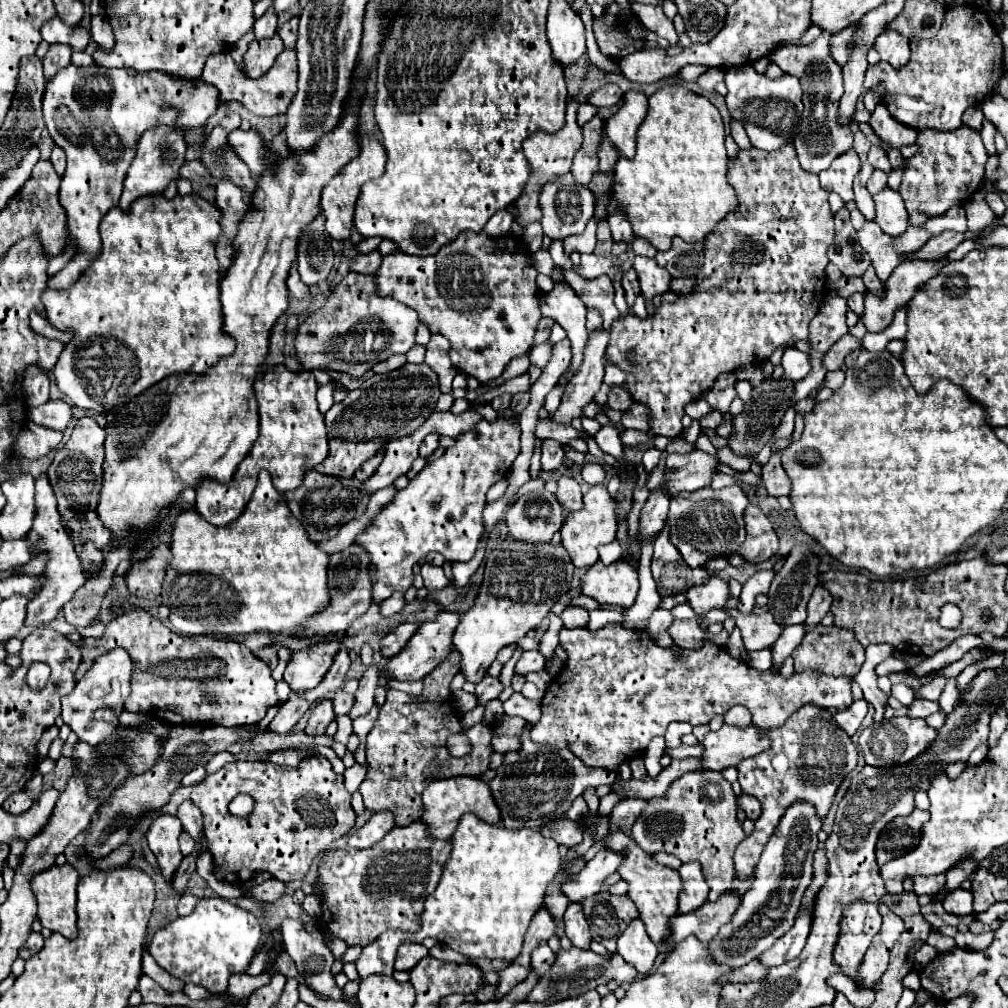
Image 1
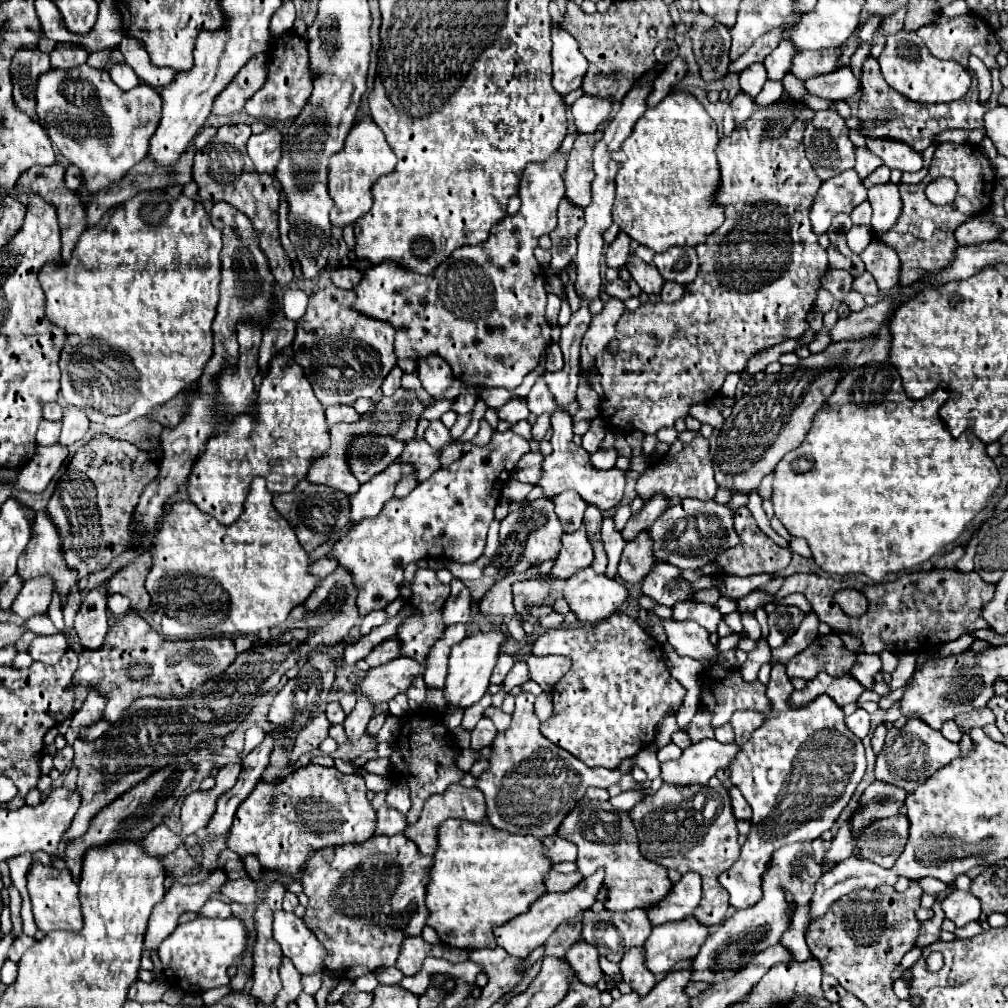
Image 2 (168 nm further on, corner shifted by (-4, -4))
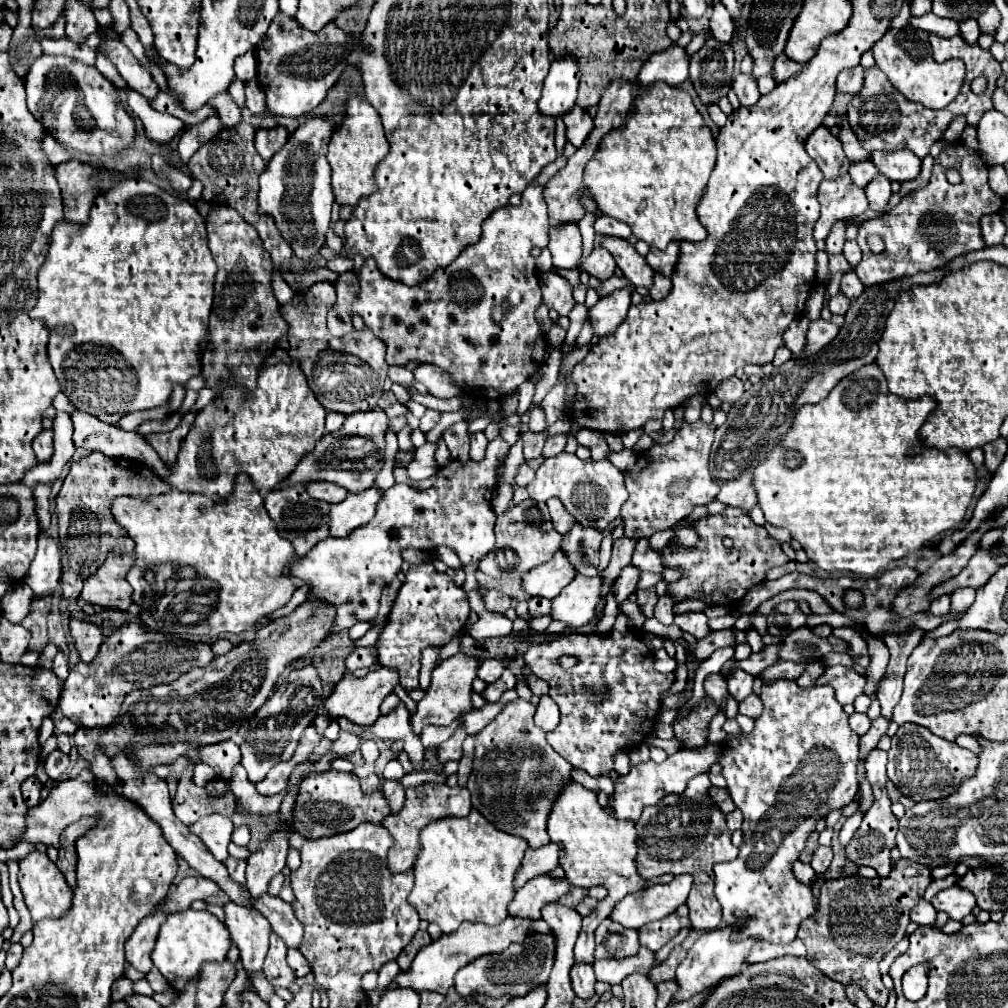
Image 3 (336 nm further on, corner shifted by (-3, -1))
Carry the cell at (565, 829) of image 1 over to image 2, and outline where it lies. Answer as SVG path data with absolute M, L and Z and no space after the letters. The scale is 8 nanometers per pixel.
M558 834L554 836L548 836L542 840L546 846L548 846L548 852L550 852L550 860L554 860L554 864L558 862L574 862L576 860L576 854L578 854L578 846L568 842L568 840L562 840Z

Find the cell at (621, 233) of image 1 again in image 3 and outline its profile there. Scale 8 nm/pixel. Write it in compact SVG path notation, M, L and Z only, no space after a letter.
M595 247L595 249L591 251L591 255L579 265L579 271L585 271L587 275L605 281L607 277L613 275L613 271L615 271L615 261L613 261L613 257L607 253L607 249Z

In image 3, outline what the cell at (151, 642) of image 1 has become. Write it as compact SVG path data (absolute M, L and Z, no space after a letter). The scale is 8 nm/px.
M137 623L123 625L101 643L101 649L93 663L77 663L69 669L69 677L59 697L59 709L65 717L83 727L111 725L117 719L117 713L127 693L135 689L167 685L193 667L209 665L213 657L215 655L207 643L191 643L175 637L163 637L163 633L147 631Z

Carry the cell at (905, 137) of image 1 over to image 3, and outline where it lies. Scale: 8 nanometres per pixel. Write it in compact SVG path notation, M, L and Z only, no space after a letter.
M899 149L897 153L871 153L871 159L889 181L905 183L917 179L921 173L921 159L913 157L907 149Z

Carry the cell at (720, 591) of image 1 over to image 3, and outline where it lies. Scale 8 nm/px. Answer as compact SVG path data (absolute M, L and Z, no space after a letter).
M685 613L685 615L677 615L673 621L681 631L693 635L695 639L701 639L709 633L707 627L707 617L703 613Z

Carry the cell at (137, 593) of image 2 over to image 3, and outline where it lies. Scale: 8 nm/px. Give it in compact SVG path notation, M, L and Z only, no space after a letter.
M111 553L105 563L85 579L79 599L91 605L99 605L103 609L125 611L131 605L131 585L125 581L131 565L131 555Z

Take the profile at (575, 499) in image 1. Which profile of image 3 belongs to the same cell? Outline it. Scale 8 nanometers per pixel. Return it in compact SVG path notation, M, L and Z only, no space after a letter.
M555 497L547 501L547 509L549 509L549 515L551 515L551 521L553 521L553 527L557 533L565 535L569 527L575 525L575 521L569 517L569 513L565 513L565 507L561 505L561 501L557 501Z

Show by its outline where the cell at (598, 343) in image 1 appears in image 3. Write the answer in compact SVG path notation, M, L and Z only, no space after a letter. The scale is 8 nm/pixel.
M633 285L617 289L611 295L601 297L599 303L593 309L589 309L589 317L597 335L609 335L613 333L613 329L617 329L617 325L621 325L621 321L625 321L633 289Z

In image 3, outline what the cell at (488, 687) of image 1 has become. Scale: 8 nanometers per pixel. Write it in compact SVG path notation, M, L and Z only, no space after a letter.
M459 727L459 729L449 737L447 743L443 743L443 745L437 747L437 759L441 761L441 765L447 763L447 761L451 761L451 759L453 759L453 761L459 761L459 759L461 759L461 745L463 745L465 737L467 737L465 729Z

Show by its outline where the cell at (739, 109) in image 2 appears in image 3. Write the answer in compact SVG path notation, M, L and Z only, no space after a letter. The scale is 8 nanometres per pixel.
M747 73L735 75L735 79L733 79L733 91L737 93L741 105L753 105L761 97L761 93L757 89L755 77L747 75Z

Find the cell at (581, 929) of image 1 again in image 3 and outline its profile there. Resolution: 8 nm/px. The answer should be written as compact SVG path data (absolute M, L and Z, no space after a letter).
M587 963L573 965L571 969L571 985L577 997L589 999L595 995L595 977L593 977L593 967Z

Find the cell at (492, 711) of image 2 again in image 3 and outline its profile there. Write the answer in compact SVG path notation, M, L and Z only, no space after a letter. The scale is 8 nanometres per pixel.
M457 653L455 657L443 661L439 667L433 669L431 685L411 715L411 729L415 735L421 735L421 729L425 725L439 725L439 727L451 725L459 717L459 713L471 709L471 695L473 695L471 683L477 677L477 667L479 667L479 659Z

